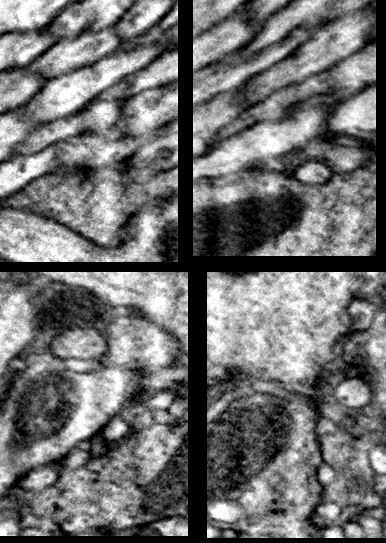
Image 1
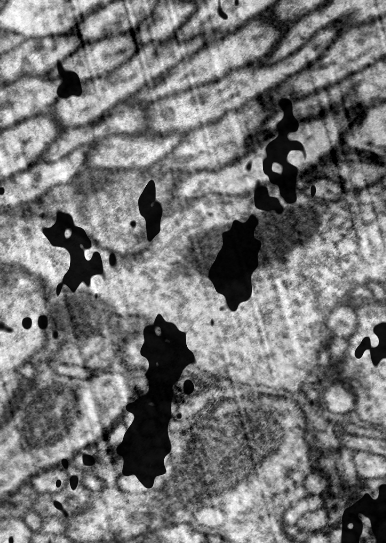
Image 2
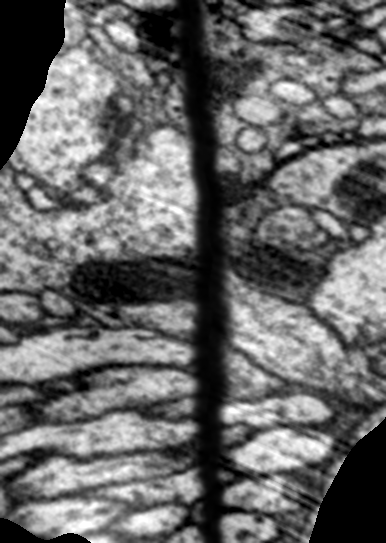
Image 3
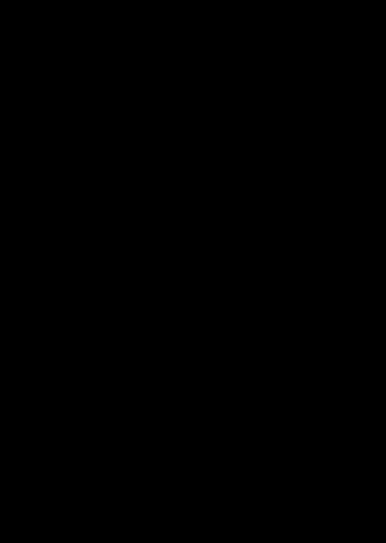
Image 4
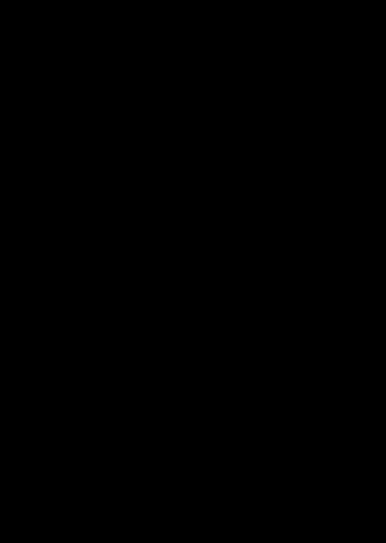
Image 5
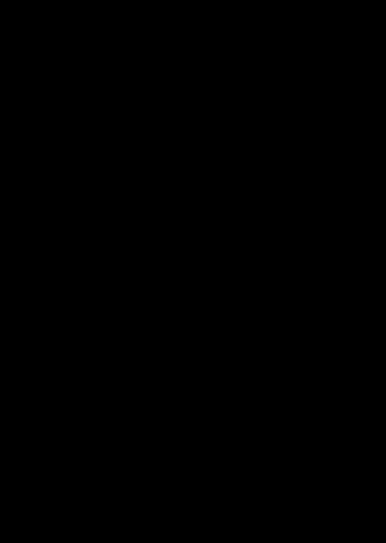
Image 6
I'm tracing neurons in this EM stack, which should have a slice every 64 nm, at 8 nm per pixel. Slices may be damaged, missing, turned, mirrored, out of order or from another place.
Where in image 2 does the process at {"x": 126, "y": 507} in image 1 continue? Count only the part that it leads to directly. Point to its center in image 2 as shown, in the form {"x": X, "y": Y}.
{"x": 249, "y": 457}

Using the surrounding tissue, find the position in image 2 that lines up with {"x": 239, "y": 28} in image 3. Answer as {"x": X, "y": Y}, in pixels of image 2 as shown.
{"x": 196, "y": 530}

